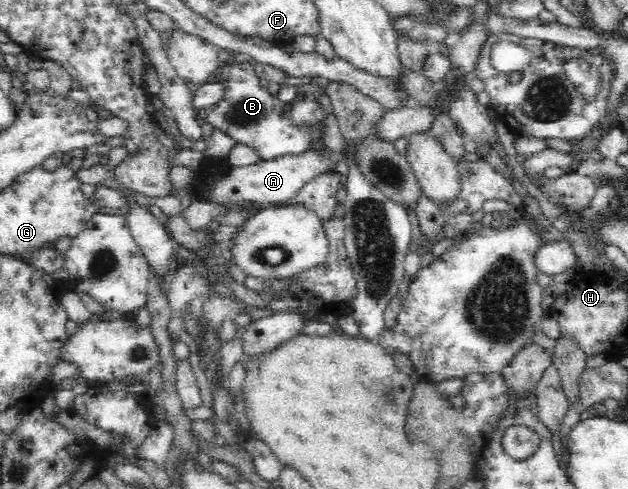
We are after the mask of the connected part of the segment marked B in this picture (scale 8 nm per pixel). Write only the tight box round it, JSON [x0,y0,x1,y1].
[209,60,309,161]

